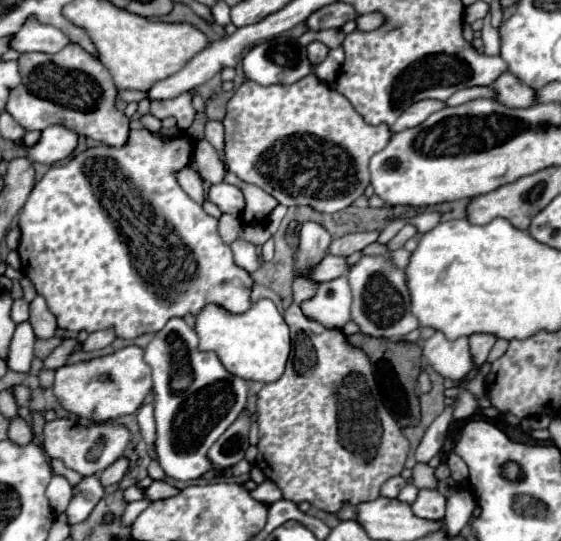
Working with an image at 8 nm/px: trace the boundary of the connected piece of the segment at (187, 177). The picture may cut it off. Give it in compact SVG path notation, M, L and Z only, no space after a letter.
M189 167L179 171L179 183L187 191L187 195L191 195L191 199L195 199L199 205L203 205L203 201L207 197L205 197L205 189L203 189L203 179L197 171L193 171Z

